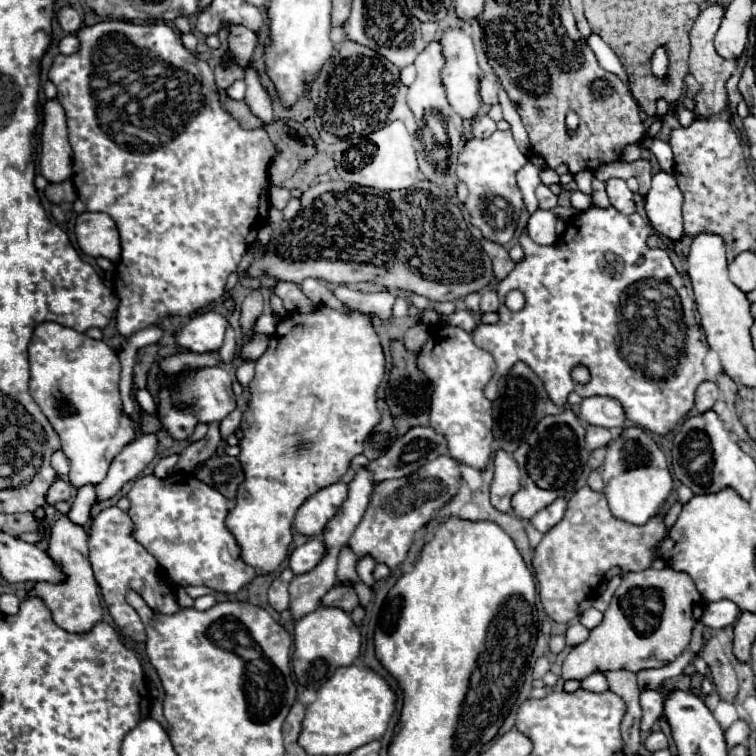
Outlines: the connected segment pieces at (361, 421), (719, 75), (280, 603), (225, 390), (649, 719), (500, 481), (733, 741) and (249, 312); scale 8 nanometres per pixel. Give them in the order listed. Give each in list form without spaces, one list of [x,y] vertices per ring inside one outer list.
[[[317,308],[315,312],[311,314],[301,314],[301,312],[289,312],[285,318],[281,318],[281,322],[277,324],[277,330],[275,334],[271,336],[271,342],[269,342],[269,348],[267,352],[257,360],[255,364],[255,378],[251,380],[249,388],[251,388],[251,404],[247,408],[247,412],[243,414],[243,420],[241,420],[241,430],[243,430],[243,440],[239,442],[241,446],[241,454],[239,454],[239,460],[243,464],[243,470],[245,470],[245,482],[239,486],[239,492],[237,492],[237,504],[235,508],[229,512],[227,516],[227,528],[229,532],[235,536],[239,548],[241,548],[241,558],[245,560],[245,564],[249,564],[251,568],[255,568],[259,574],[271,574],[279,568],[279,564],[285,560],[287,556],[287,550],[289,550],[289,544],[291,544],[291,526],[293,526],[293,518],[295,518],[295,512],[299,510],[299,506],[311,498],[315,492],[319,492],[321,488],[325,486],[331,486],[335,482],[339,482],[339,478],[347,472],[349,468],[349,462],[353,456],[361,454],[363,452],[363,442],[365,438],[369,436],[369,432],[373,430],[373,426],[381,420],[381,414],[375,406],[375,400],[377,400],[377,386],[379,382],[383,380],[383,374],[385,374],[385,356],[383,356],[383,350],[381,350],[381,344],[379,344],[379,336],[375,332],[375,328],[371,326],[369,318],[361,312],[353,312],[351,316],[343,316],[339,314],[337,310],[333,308]]]
[[[715,2],[711,6],[707,6],[699,18],[695,20],[693,28],[691,28],[691,56],[689,56],[689,74],[695,76],[695,80],[701,84],[701,90],[695,94],[695,108],[693,108],[693,116],[695,120],[707,120],[719,112],[723,112],[729,106],[729,96],[727,96],[727,80],[733,76],[735,68],[737,68],[737,60],[727,60],[723,56],[717,54],[715,46],[713,46],[713,38],[719,30],[721,18],[725,14],[725,8]]]
[[[283,570],[271,584],[269,588],[269,604],[277,610],[283,612],[289,608],[289,582],[293,578],[291,570]]]
[[[203,368],[195,372],[187,372],[175,380],[171,380],[175,386],[175,404],[193,404],[195,412],[199,416],[199,422],[221,422],[229,412],[235,410],[235,394],[233,394],[233,378],[223,368]]]
[[[643,690],[641,692],[641,708],[643,708],[641,730],[651,730],[651,726],[663,712],[663,694],[657,690]]]
[[[505,450],[495,452],[495,478],[491,484],[491,502],[501,512],[513,512],[511,496],[521,488],[519,466]]]
[[[743,720],[733,722],[733,724],[725,730],[725,742],[727,742],[729,748],[733,748],[733,746],[737,746],[737,744],[743,744],[743,742],[747,740],[747,736],[749,736],[749,726],[747,726],[747,722],[743,722]]]
[[[253,290],[247,294],[247,298],[241,304],[241,328],[243,334],[249,334],[253,328],[253,322],[261,316],[263,310],[263,296],[259,290]]]

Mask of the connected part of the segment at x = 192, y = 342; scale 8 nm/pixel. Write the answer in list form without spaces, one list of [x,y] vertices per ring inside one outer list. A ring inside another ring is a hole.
[[[205,312],[189,320],[177,336],[177,344],[189,352],[219,350],[227,330],[227,318],[219,312]]]

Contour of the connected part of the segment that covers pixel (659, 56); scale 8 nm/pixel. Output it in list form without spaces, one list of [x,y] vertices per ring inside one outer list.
[[[659,46],[651,58],[651,72],[659,78],[665,80],[667,78],[667,68],[669,68],[669,52],[665,46]]]

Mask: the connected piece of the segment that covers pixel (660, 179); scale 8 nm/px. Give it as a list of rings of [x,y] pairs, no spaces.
[[[659,172],[653,176],[653,186],[645,196],[645,210],[651,226],[665,238],[677,242],[683,238],[681,224],[683,194],[673,174]]]

